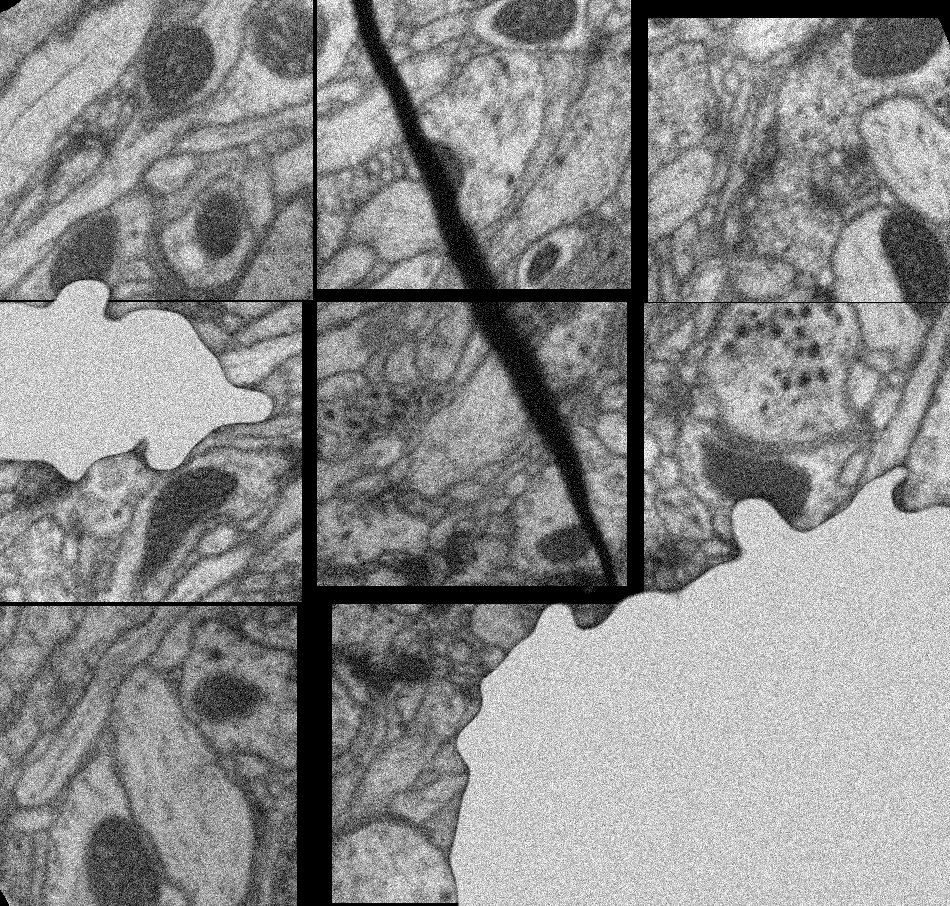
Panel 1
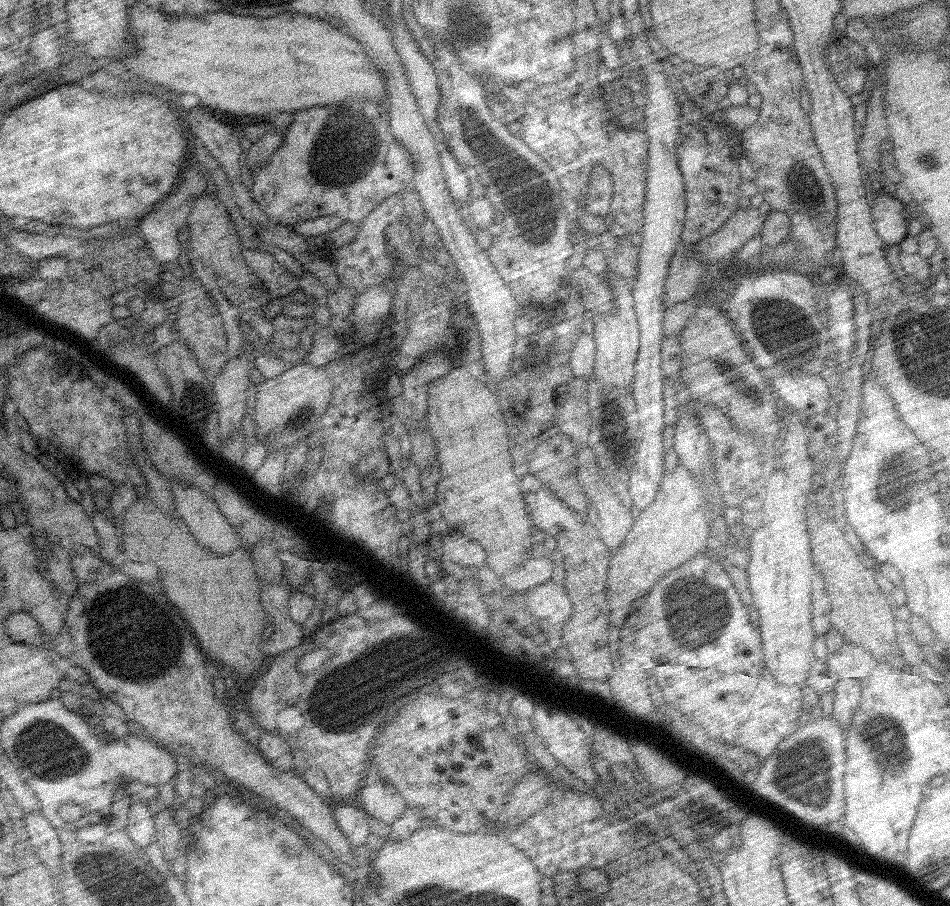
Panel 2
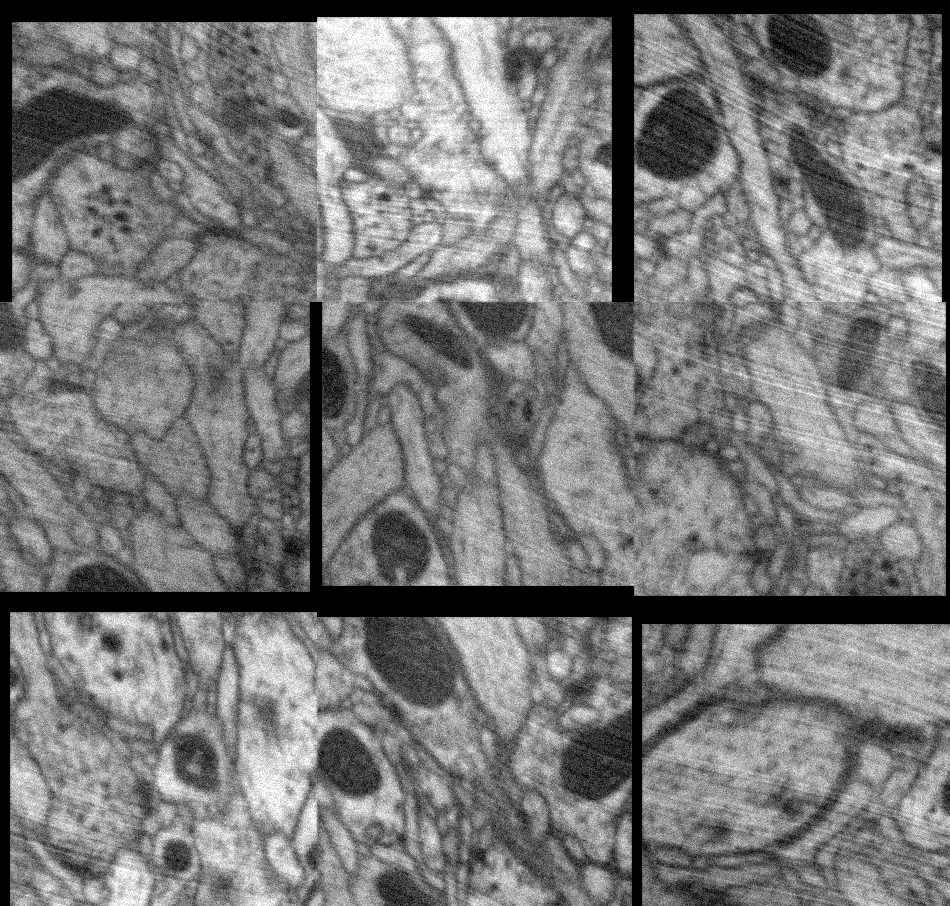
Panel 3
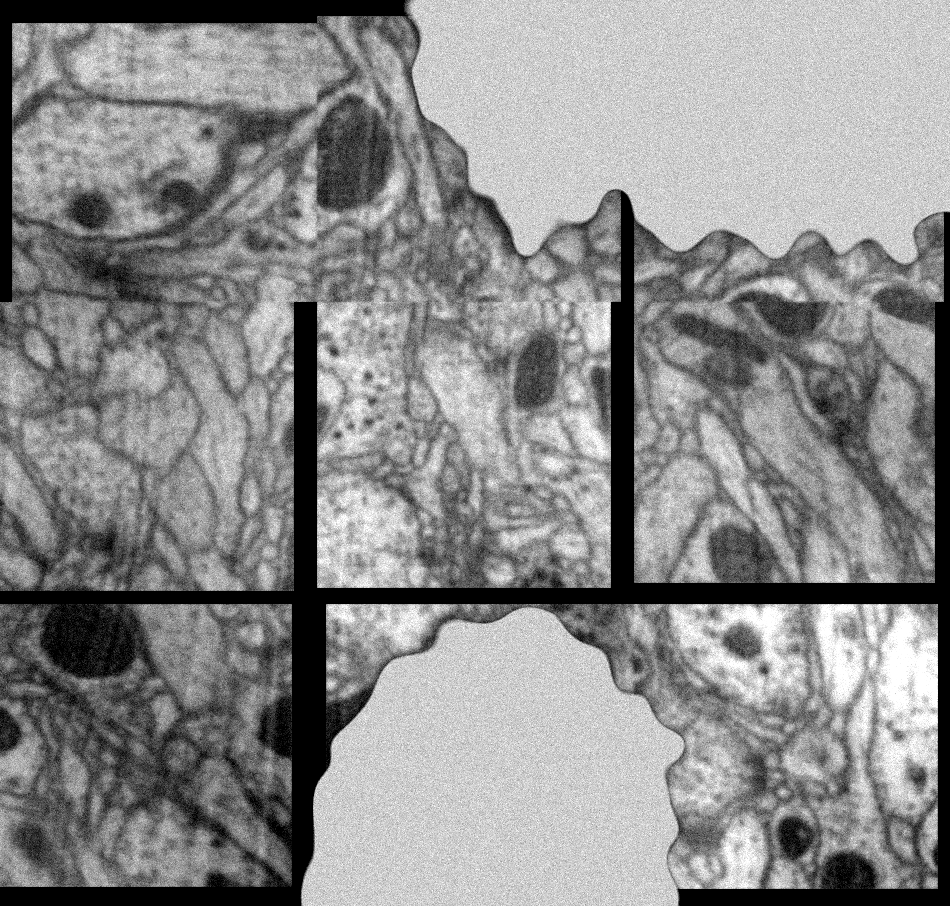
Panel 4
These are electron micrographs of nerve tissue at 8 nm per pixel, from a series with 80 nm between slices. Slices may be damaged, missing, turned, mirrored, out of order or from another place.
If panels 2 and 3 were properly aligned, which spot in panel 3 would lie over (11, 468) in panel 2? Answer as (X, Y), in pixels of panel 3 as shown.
(10, 464)

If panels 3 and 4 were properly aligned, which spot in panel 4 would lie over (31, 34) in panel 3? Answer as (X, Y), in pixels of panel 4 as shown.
(346, 618)

